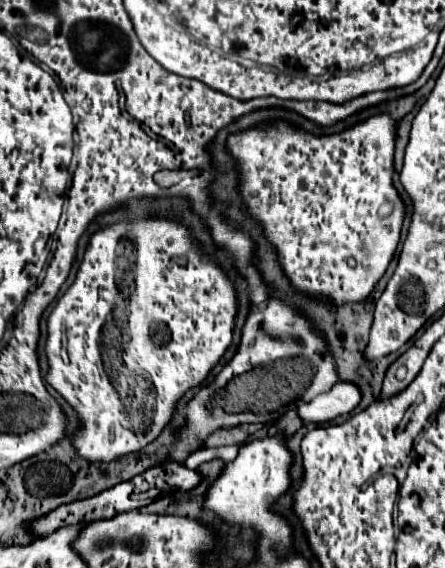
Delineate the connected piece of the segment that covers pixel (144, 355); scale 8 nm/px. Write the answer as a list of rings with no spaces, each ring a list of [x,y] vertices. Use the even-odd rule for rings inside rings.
[[[130,219],[126,223],[110,225],[100,233],[94,233],[88,249],[84,253],[84,259],[80,263],[76,281],[72,287],[58,299],[54,311],[48,317],[48,341],[46,341],[46,355],[50,363],[50,371],[46,375],[46,381],[74,407],[82,421],[82,429],[76,433],[74,447],[80,457],[90,459],[90,461],[112,461],[120,455],[140,451],[146,447],[150,441],[154,441],[164,425],[170,421],[174,413],[174,403],[184,395],[186,389],[200,385],[210,369],[218,363],[218,359],[224,355],[226,347],[232,341],[232,327],[234,327],[234,315],[236,315],[236,297],[234,297],[234,287],[226,279],[226,275],[220,271],[218,265],[214,265],[204,253],[198,249],[198,245],[190,239],[188,231],[184,225],[168,221],[168,219]],[[116,385],[124,385],[124,391],[118,391]]]

